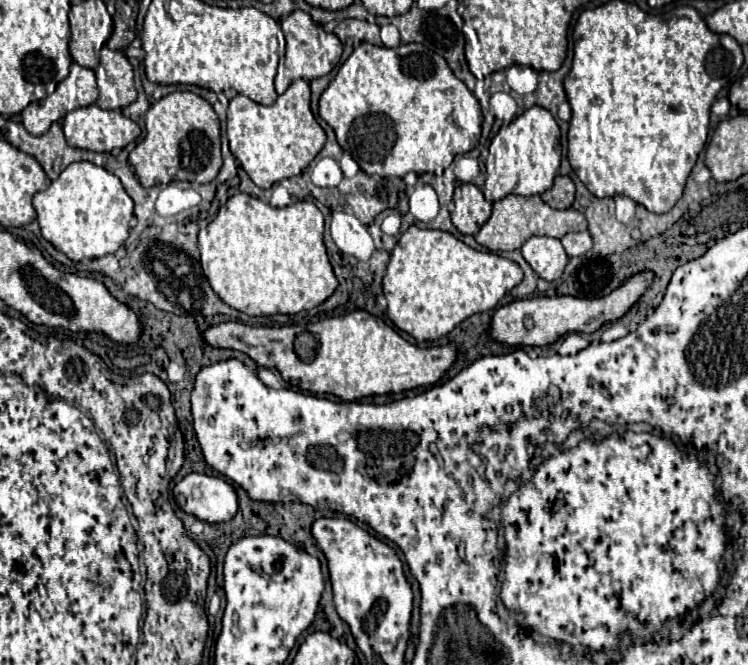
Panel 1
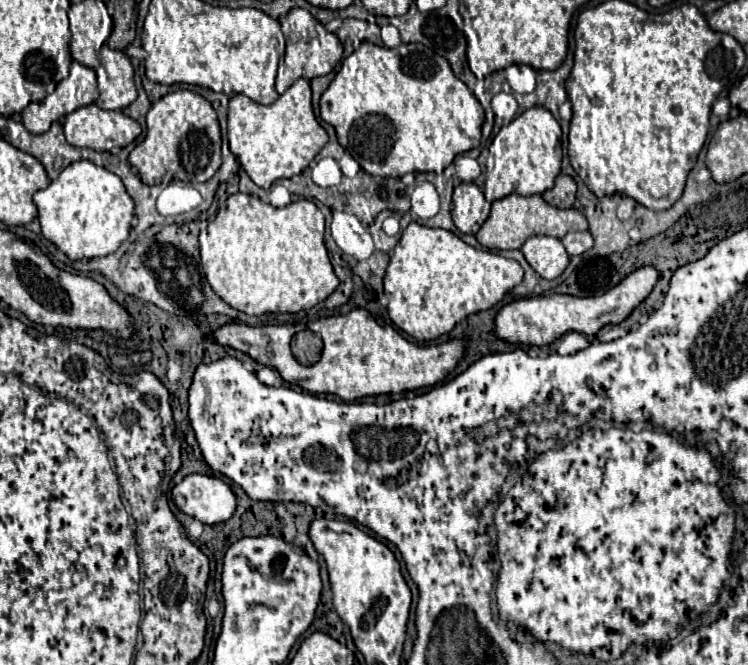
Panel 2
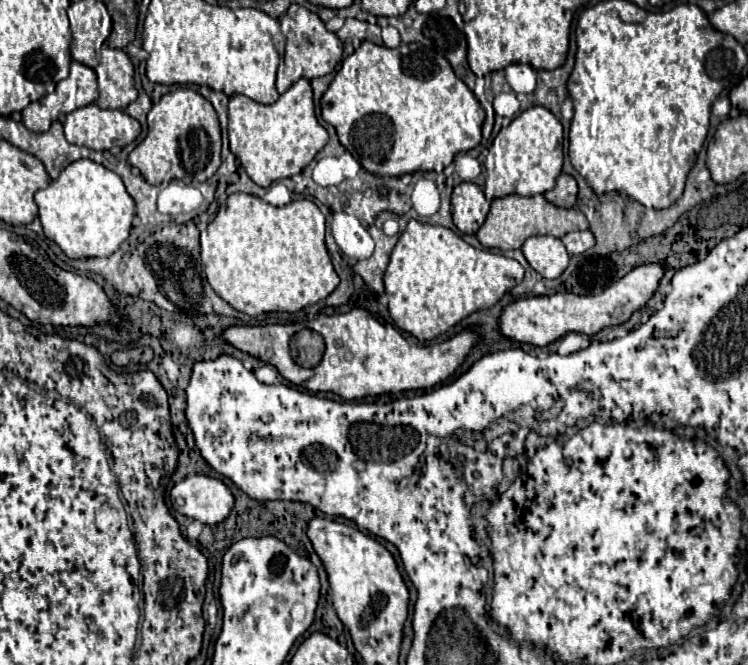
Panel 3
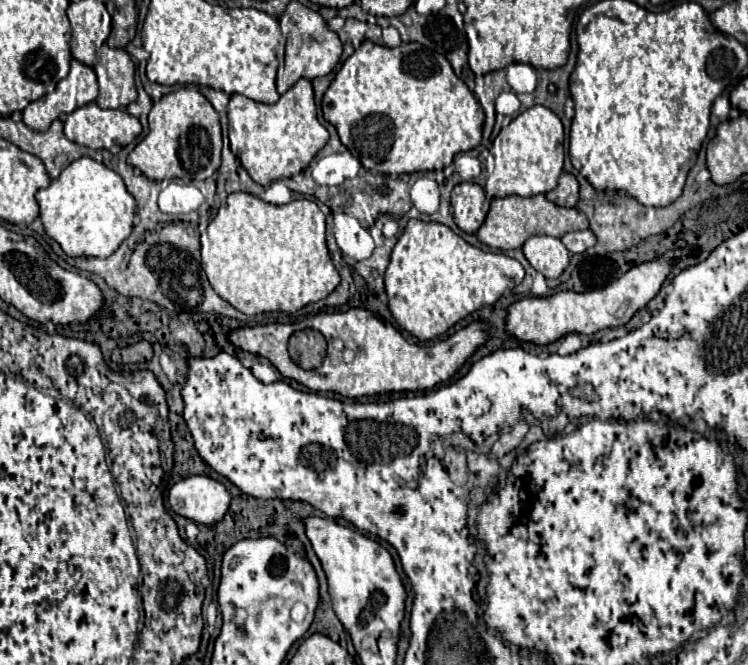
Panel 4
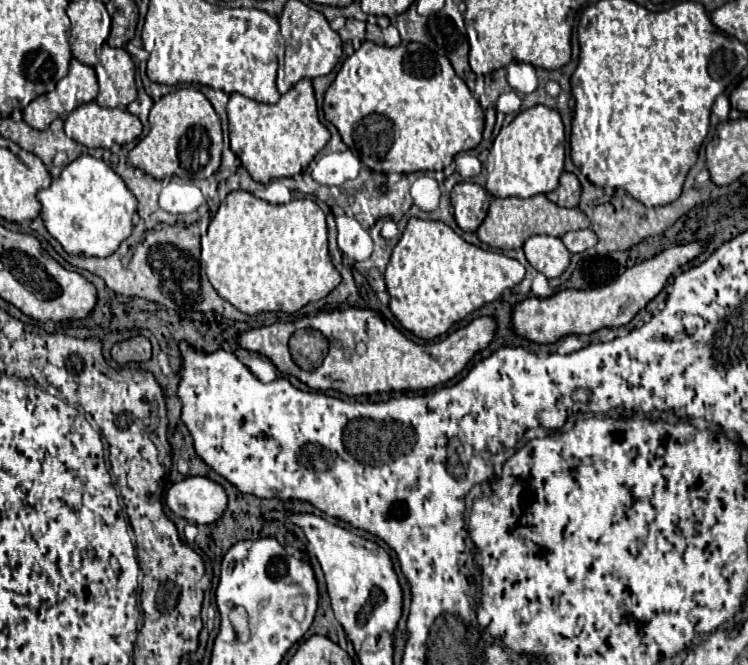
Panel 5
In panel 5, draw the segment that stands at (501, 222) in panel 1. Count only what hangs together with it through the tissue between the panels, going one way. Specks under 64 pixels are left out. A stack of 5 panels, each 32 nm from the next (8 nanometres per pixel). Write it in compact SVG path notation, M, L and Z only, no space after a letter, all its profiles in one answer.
M536 194L532 198L492 198L490 210L482 226L476 230L480 242L500 248L500 250L514 250L522 248L522 244L534 236L534 234L546 234L546 236L558 236L562 238L570 230L582 230L588 228L590 220L586 214L578 208L560 208L554 202L550 202L544 194Z

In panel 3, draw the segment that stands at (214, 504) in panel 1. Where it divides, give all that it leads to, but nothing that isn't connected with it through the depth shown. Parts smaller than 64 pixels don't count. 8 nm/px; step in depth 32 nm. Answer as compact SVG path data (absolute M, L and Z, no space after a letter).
M190 474L178 482L170 490L170 500L180 514L208 526L224 522L234 508L230 488L222 480L202 474Z

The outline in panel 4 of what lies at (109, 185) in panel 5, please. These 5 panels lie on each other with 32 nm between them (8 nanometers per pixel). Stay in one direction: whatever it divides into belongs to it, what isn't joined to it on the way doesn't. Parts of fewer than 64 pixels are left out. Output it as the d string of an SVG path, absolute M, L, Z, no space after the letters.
M88 156L74 160L62 174L50 182L48 188L36 192L40 206L40 220L46 234L56 240L62 250L72 256L98 256L106 258L130 236L132 220L136 214L136 200L126 190L122 178Z

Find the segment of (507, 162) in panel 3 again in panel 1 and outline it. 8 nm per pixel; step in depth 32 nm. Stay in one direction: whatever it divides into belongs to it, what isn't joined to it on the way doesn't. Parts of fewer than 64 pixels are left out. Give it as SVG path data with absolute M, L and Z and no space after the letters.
M532 106L518 118L514 118L508 126L500 128L490 144L490 162L492 166L486 170L486 184L484 184L484 198L488 202L498 202L508 194L518 196L534 196L544 194L552 188L554 176L560 168L560 128L554 116L542 108Z

